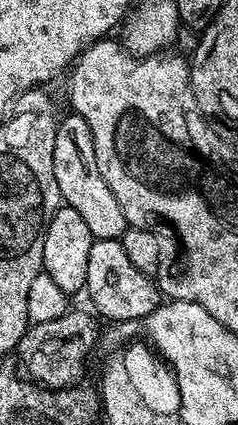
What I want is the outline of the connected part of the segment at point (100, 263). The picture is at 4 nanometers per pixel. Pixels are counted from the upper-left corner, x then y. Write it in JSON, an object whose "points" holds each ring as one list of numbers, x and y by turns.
{"points":[[92,239,85,296,91,299,90,307,104,321,111,320,107,322,142,322,149,314,153,314,153,310,161,302,156,281,141,274,141,270,137,270,137,266,129,262,129,254,125,254,119,240]]}

